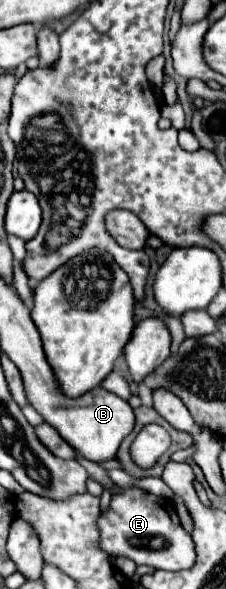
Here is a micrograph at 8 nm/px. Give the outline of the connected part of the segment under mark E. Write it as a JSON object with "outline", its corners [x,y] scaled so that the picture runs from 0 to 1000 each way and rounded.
{"outline":[[[527,829],[491,846],[482,866],[438,876],[429,893],[447,896],[438,927],[491,944],[580,947],[597,958],[677,961],[704,968],[827,968],[863,958],[863,927],[845,910],[810,900],[774,862],[757,859],[739,869],[730,849],[606,832],[606,829]]]}

